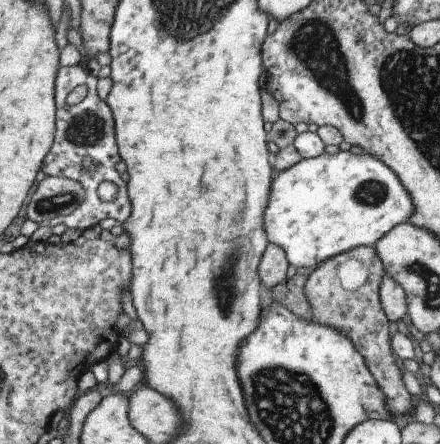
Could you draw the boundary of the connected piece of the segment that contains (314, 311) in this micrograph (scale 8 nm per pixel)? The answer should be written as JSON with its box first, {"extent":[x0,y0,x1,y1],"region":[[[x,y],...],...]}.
{"extent":[303,246,413,418],"region":[[[357,246],[329,258],[306,277],[303,291],[310,307],[310,321],[332,326],[345,334],[362,355],[369,373],[384,395],[391,418],[411,411],[413,403],[401,381],[398,359],[390,348],[392,326],[383,313],[378,298],[379,284],[384,276],[380,259],[372,246]]]}

